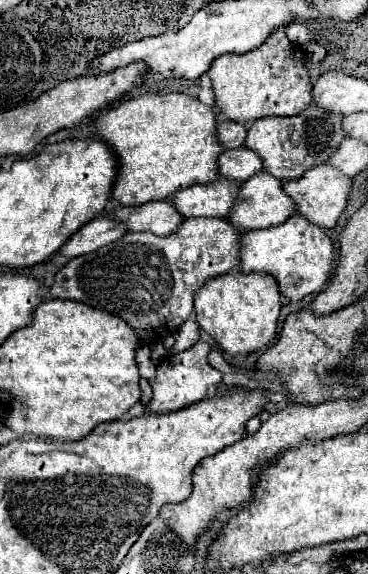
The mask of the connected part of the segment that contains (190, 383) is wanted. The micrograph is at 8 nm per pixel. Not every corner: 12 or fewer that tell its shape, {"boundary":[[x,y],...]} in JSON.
{"boundary":[[198,341],[164,357],[146,413],[202,401],[222,381]]}

